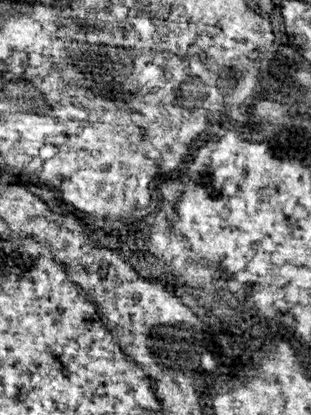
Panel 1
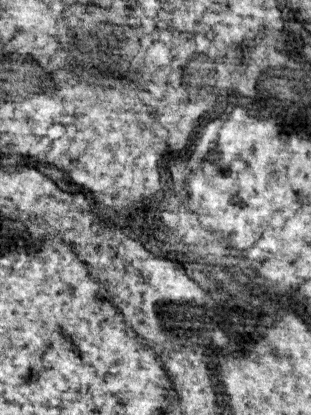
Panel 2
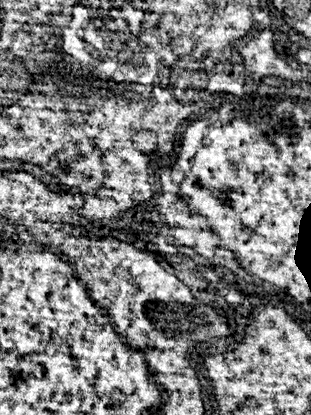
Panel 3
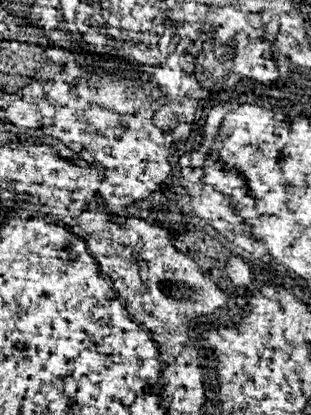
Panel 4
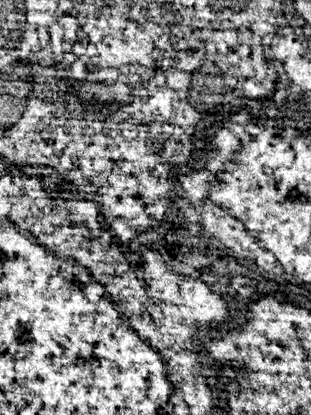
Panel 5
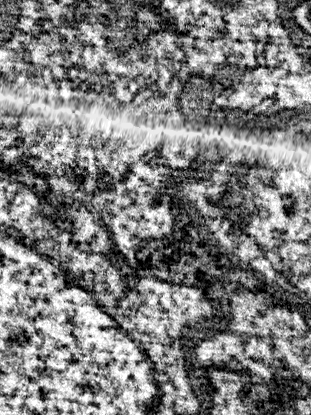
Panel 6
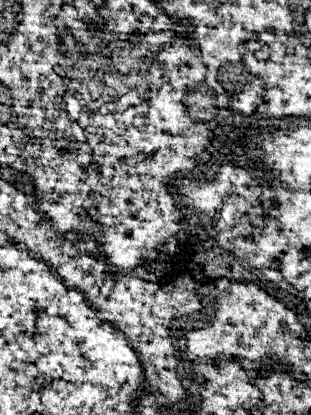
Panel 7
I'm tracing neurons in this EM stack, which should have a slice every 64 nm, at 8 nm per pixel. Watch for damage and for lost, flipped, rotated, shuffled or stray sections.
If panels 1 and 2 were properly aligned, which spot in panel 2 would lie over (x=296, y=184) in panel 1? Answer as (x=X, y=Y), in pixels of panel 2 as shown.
(x=305, y=159)

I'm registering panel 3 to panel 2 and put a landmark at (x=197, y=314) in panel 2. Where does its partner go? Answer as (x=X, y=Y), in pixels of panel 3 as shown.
(x=187, y=314)

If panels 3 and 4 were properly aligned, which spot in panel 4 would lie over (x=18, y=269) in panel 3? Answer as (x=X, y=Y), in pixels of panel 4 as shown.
(x=33, y=238)

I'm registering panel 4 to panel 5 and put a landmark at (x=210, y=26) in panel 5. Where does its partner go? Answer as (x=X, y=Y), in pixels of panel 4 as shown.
(x=222, y=10)

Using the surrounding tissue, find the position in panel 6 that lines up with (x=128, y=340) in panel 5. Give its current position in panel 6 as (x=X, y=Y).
(x=122, y=343)

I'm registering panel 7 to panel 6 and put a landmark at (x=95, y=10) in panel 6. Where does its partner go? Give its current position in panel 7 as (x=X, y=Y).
(x=100, y=11)

